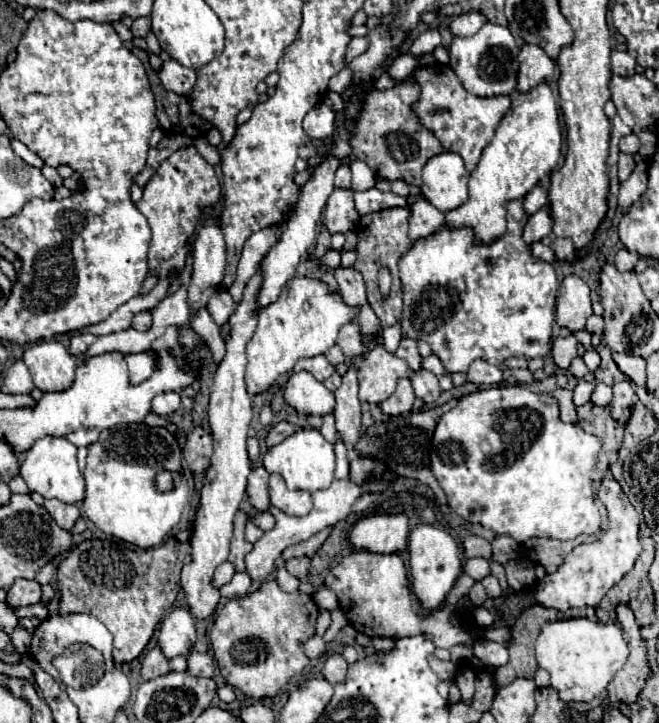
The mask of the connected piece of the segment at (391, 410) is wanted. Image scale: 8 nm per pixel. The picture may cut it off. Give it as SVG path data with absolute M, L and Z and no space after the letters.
M399 379L395 393L387 401L383 401L379 407L387 415L407 415L413 407L413 401L415 401L415 393L413 393L411 381Z

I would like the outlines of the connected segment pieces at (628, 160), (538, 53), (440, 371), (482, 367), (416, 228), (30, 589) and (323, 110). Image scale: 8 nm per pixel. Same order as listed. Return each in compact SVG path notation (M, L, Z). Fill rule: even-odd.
M619 153L619 163L617 163L617 167L619 167L619 181L625 181L625 179L631 175L631 171L633 171L633 167L635 167L635 161L633 161L631 155Z
M523 45L519 51L519 83L517 91L525 93L531 87L547 81L555 75L557 63L539 47L539 45Z
M429 355L429 357L425 357L425 359L423 359L423 369L431 371L435 377L445 375L445 367L443 367L443 363L441 363L441 359L439 359L437 355Z
M473 361L467 369L467 379L475 385L499 385L503 381L503 371L487 361Z
M423 197L411 203L409 211L411 211L411 217L409 217L409 239L411 241L433 235L445 223L445 213L441 213L437 207L431 207L431 203L427 203L427 199Z
M17 579L5 597L5 603L9 609L17 609L23 605L35 605L39 601L41 601L41 585L29 579Z
M319 103L315 105L303 119L303 129L311 139L327 139L331 137L331 127L333 125L333 111L325 105Z

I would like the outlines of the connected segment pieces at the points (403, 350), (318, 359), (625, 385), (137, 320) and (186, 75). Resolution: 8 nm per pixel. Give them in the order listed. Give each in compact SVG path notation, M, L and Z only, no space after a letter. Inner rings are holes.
M401 339L401 345L399 345L395 355L405 359L411 371L419 371L421 369L421 355L417 351L417 341L415 339Z
M315 355L315 357L309 357L309 359L299 359L295 363L293 371L309 371L315 379L325 381L335 371L335 367L327 361L325 355Z
M621 381L613 385L613 401L611 401L611 417L619 423L625 423L631 415L631 409L637 401L637 395L629 381Z
M141 311L141 313L137 313L137 315L133 317L133 329L137 329L137 331L147 331L149 327L151 327L151 313Z
M175 59L163 63L163 69L159 73L159 79L167 91L173 91L177 95L189 95L197 81L197 71L187 69Z

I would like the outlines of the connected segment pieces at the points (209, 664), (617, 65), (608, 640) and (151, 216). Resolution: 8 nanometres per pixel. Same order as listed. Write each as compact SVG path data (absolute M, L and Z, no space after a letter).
M191 651L187 657L187 671L191 675L197 677L213 677L215 673L215 665L213 665L213 657L209 653L199 653L199 651Z
M613 51L611 65L613 65L613 75L631 77L635 73L635 59L627 51Z
M577 617L547 623L535 641L535 655L539 667L549 671L551 687L559 691L563 701L591 701L623 667L629 647L623 641L623 631L617 623L595 623Z
M183 147L169 155L155 175L143 187L143 197L135 203L135 207L147 217L151 227L151 243L149 243L149 273L159 279L169 273L179 273L185 265L185 257L189 253L187 241L193 235L197 221L205 207L215 207L221 197L221 185L213 171L213 167L199 155L195 147Z

